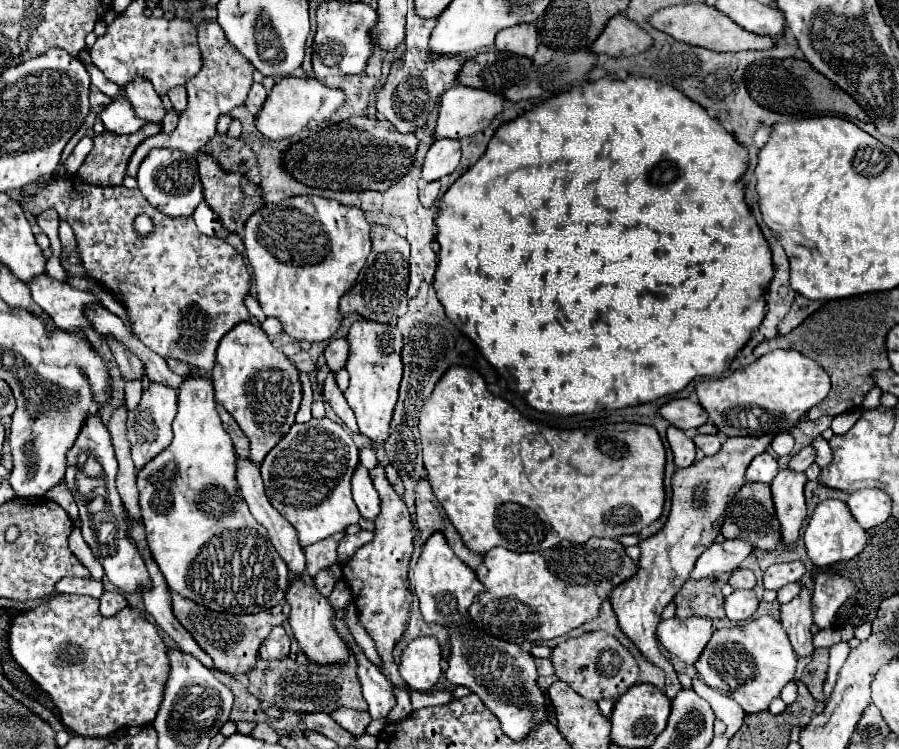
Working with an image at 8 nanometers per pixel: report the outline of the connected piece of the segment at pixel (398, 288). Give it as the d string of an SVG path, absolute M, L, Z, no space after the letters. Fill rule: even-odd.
M387 226L371 228L373 250L359 272L357 284L349 290L341 304L339 312L343 318L357 314L363 320L373 320L379 324L395 324L407 312L407 284L409 284L409 242Z

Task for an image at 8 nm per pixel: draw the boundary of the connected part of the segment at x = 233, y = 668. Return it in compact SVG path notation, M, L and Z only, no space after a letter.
M171 592L171 606L175 618L181 622L183 628L191 632L195 642L213 658L219 670L227 672L229 676L237 674L247 674L251 666L257 660L257 650L261 642L267 638L267 634L275 628L281 626L287 616L285 614L271 614L271 612L259 612L259 614L247 614L247 616L235 616L235 614L225 614L225 612L213 612L207 610L205 606L199 606L197 602L183 598L181 594Z

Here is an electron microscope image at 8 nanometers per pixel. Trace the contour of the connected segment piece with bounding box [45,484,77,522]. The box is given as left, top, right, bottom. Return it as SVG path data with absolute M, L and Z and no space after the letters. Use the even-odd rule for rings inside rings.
M57 484L57 486L53 486L51 490L47 490L47 492L45 492L45 498L57 502L57 504L69 514L69 518L71 518L73 522L77 520L77 504L75 504L71 492L65 488L65 484Z

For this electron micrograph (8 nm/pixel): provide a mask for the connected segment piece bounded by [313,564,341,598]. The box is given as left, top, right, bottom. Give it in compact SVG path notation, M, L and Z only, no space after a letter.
M333 564L329 566L327 570L321 570L315 578L313 578L313 584L317 586L317 590L327 598L333 590L333 584L335 584L335 578L341 578L341 564Z

